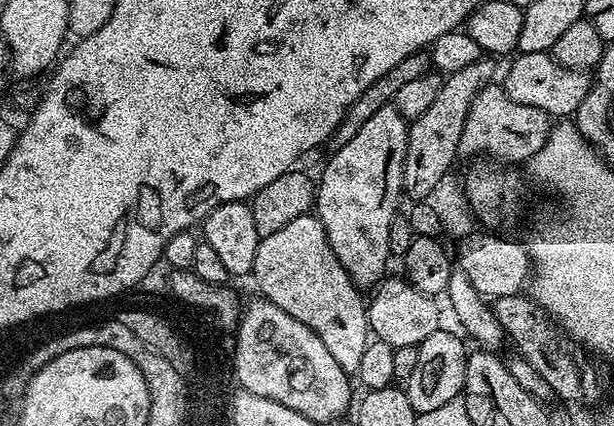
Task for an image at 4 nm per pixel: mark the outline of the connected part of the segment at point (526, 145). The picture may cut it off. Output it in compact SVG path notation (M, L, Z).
M492 82L481 88L479 94L475 94L475 102L471 102L471 110L463 126L463 138L459 142L459 153L462 157L481 156L477 158L492 158L517 166L520 160L532 160L533 155L545 145L550 127L551 118L546 112L515 102L500 83Z

